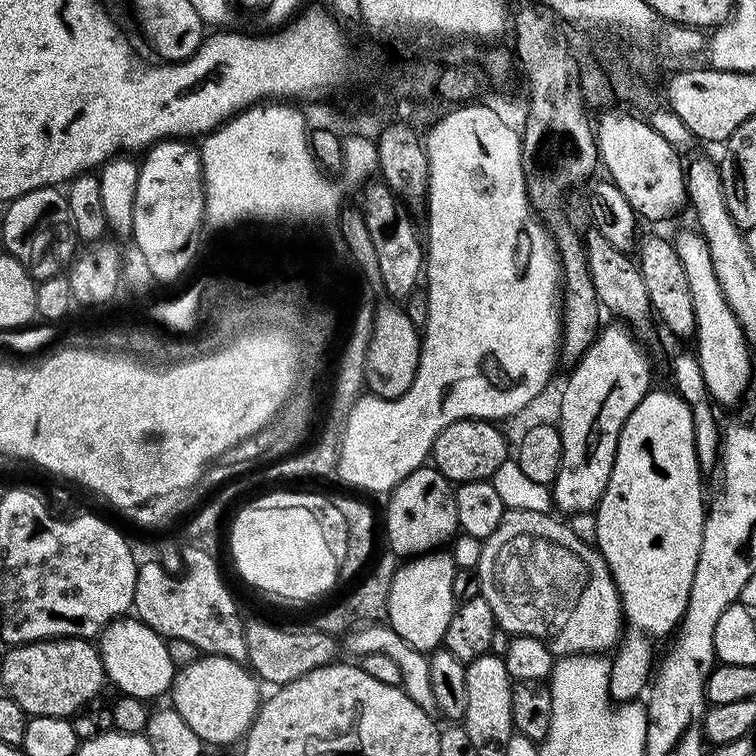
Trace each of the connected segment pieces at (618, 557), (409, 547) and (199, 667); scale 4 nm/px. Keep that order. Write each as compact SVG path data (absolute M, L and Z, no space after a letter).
M648 391L642 402L634 406L630 418L626 418L618 438L610 482L606 482L606 490L594 509L597 524L594 544L616 583L626 625L614 652L616 657L610 660L609 694L616 702L635 701L649 687L657 659L656 643L663 636L671 637L684 616L690 598L690 582L694 582L694 570L702 550L706 502L704 504L704 488L700 485L702 469L694 446L692 406L675 391L656 391Z
M434 466L416 468L389 493L386 536L389 551L398 558L413 558L437 549L457 533L457 504L451 483Z
M204 654L198 662L177 671L170 689L170 704L186 718L186 726L190 726L205 745L232 744L235 740L236 743L243 741L260 711L259 687L257 677L241 661Z

